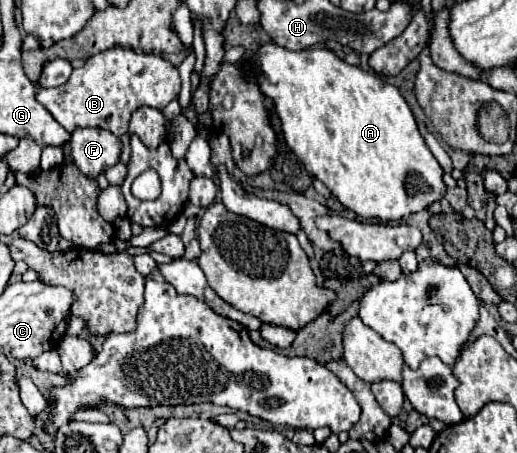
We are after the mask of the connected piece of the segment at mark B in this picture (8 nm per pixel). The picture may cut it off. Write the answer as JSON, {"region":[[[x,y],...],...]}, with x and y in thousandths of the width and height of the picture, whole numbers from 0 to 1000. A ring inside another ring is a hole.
{"region":[[[213,106],[166,132],[159,150],[147,150],[135,177],[112,194],[77,194],[70,221],[124,278],[135,296],[147,283],[205,283],[232,300],[248,291],[251,252],[275,234],[317,243],[325,225],[348,208],[348,163],[329,137],[298,119],[259,119],[255,110]]]}

